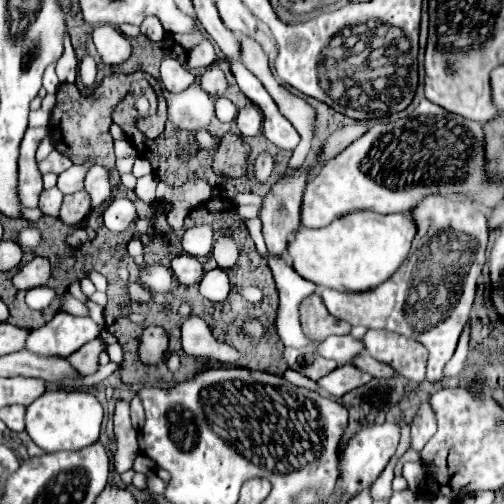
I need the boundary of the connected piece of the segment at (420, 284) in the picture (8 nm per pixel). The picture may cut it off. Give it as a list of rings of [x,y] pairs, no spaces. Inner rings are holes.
[[[424,196],[424,200],[410,210],[410,216],[416,220],[414,246],[404,264],[384,284],[366,292],[336,292],[324,288],[322,300],[332,316],[352,326],[386,328],[420,340],[430,352],[426,378],[428,382],[440,382],[446,378],[444,366],[452,358],[458,336],[468,322],[476,282],[486,262],[488,224],[484,212],[478,212],[474,204],[446,196]],[[440,264],[456,264],[456,276],[450,274],[452,288],[446,288],[446,278],[440,278]],[[434,280],[436,284],[432,284]]]

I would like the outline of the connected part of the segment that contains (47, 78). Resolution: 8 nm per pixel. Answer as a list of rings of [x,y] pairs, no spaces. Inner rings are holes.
[[[53,64],[44,73],[43,86],[48,94],[55,94],[59,85],[60,81],[56,76],[55,64]]]

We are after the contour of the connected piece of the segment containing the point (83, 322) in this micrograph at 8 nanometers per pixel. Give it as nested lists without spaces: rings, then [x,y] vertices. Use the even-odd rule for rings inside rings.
[[[58,312],[46,326],[32,330],[26,340],[26,350],[42,356],[64,356],[82,348],[86,342],[98,338],[102,326],[98,326],[90,316],[72,316],[68,312]]]

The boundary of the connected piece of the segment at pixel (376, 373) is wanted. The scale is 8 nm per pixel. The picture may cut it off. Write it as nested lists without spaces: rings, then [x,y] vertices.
[[[366,352],[360,354],[360,356],[354,360],[354,364],[356,364],[360,370],[372,374],[374,378],[392,378],[392,376],[398,376],[398,374],[396,374],[388,364],[380,362],[380,360],[372,358],[372,356],[368,356]]]

